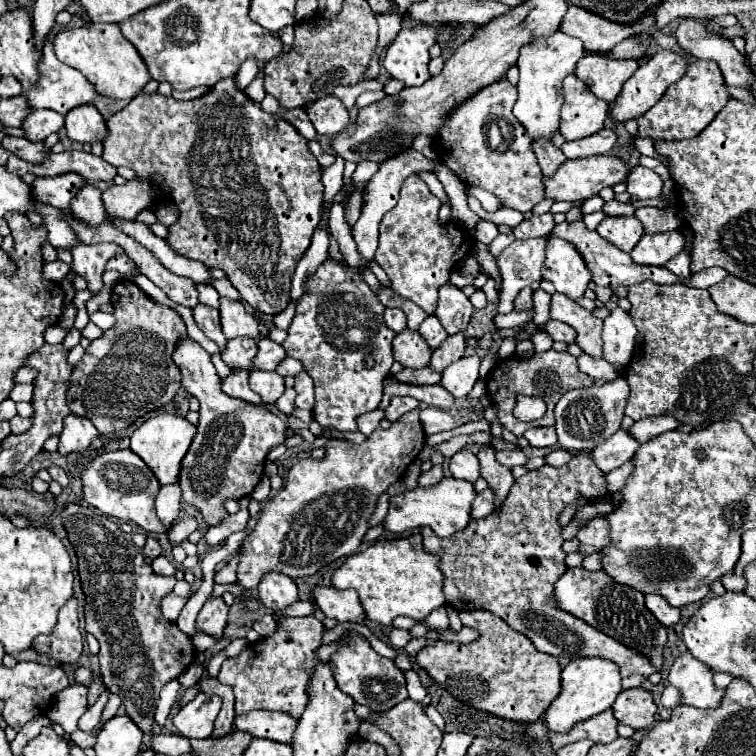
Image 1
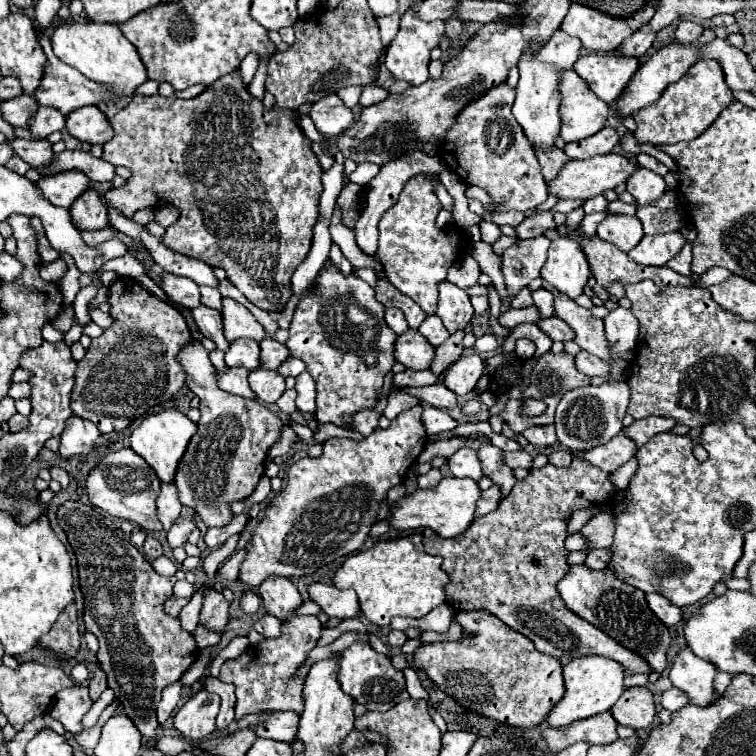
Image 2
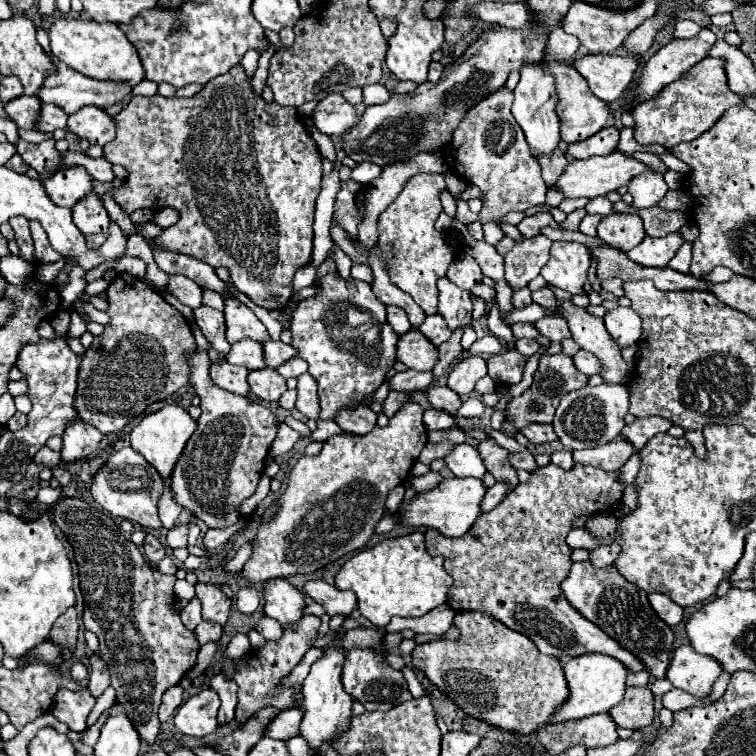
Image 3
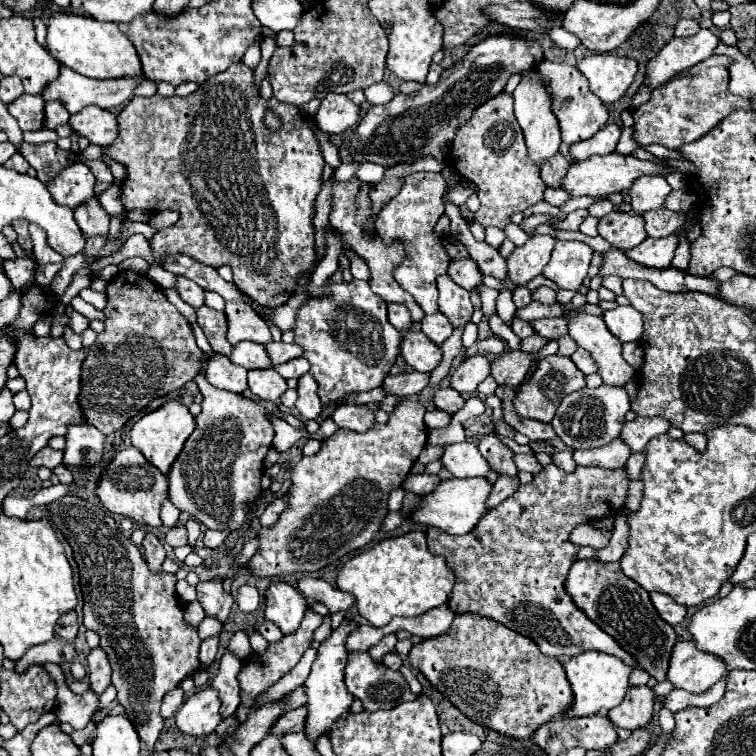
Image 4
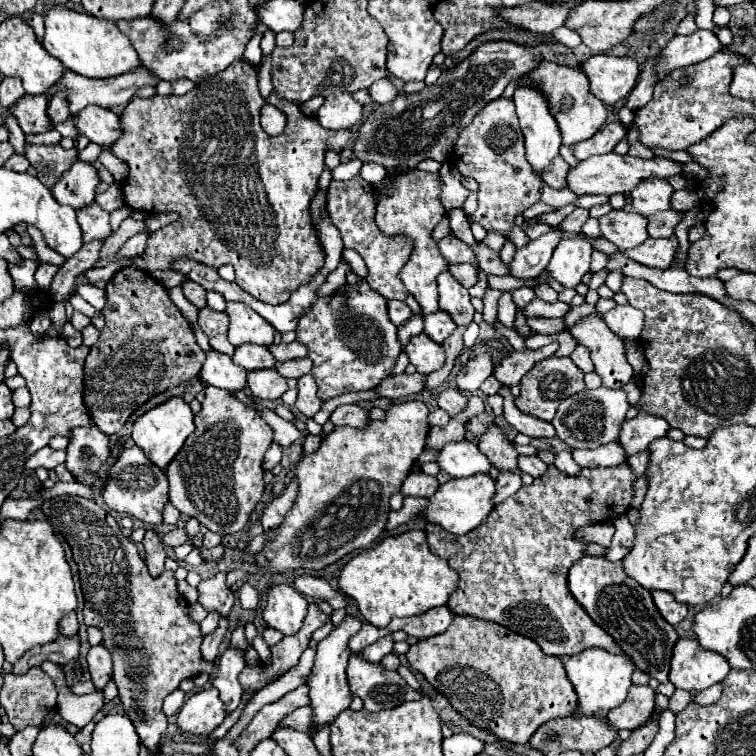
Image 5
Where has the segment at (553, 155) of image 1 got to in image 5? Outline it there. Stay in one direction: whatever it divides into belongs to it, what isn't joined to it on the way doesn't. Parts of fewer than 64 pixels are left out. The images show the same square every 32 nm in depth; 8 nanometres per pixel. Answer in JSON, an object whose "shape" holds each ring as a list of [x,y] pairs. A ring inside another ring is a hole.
{"shape":[[[556,156],[556,162],[552,162],[552,166],[544,172],[544,182],[554,190],[562,190],[562,188],[566,188],[568,170],[570,170],[570,166],[562,160],[562,156]]]}

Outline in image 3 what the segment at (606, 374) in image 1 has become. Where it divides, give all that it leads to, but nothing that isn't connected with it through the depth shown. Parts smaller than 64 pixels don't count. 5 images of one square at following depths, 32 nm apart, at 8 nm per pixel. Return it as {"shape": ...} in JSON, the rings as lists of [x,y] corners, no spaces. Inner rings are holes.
{"shape":[[[578,350],[574,356],[574,364],[576,368],[586,374],[586,376],[592,376],[592,374],[600,374],[600,362],[596,362],[596,358],[592,354],[588,354],[586,350]]]}

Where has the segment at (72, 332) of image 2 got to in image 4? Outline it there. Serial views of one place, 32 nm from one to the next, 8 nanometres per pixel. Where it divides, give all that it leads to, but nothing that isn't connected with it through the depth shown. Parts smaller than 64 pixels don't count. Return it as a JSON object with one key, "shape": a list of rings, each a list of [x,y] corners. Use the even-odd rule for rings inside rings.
{"shape":[[[72,312],[69,325],[76,334],[81,334],[86,328],[88,328],[89,324],[90,320],[88,318],[79,312]]]}

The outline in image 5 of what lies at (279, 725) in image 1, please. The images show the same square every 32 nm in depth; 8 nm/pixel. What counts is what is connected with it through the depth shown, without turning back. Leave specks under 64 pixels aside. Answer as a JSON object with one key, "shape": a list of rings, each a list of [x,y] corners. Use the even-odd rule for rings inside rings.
{"shape":[[[302,706],[300,710],[294,710],[292,714],[288,714],[288,718],[284,718],[282,726],[292,726],[300,732],[306,732],[306,734],[314,734],[314,712],[312,712],[312,706]]]}

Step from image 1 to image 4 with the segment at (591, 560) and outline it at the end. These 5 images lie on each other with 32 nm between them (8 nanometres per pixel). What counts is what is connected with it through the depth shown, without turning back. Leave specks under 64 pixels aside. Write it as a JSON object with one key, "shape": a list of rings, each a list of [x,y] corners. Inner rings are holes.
{"shape":[[[618,514],[614,518],[614,534],[612,540],[606,548],[602,548],[596,558],[602,562],[618,562],[624,552],[628,550],[628,540],[630,540],[630,526],[628,526],[628,518],[626,514]]]}

